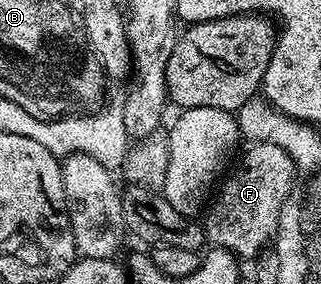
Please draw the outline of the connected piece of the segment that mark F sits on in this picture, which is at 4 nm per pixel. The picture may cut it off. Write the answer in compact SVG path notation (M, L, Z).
M252 142L250 146L239 168L222 180L218 188L219 196L217 191L206 208L207 219L202 220L207 243L224 247L243 261L254 260L261 252L268 250L279 230L281 209L297 187L297 168L285 148L257 142Z

